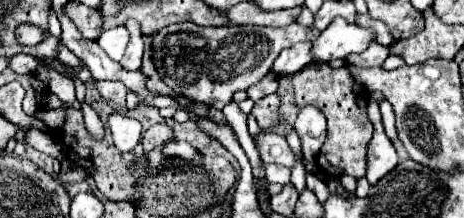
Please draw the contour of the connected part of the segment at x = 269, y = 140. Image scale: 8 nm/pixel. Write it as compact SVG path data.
M260 131L256 137L254 137L254 145L262 157L262 161L268 165L268 163L278 163L278 165L284 165L288 169L292 169L298 161L296 153L290 149L288 141L278 135L278 133L264 133Z

